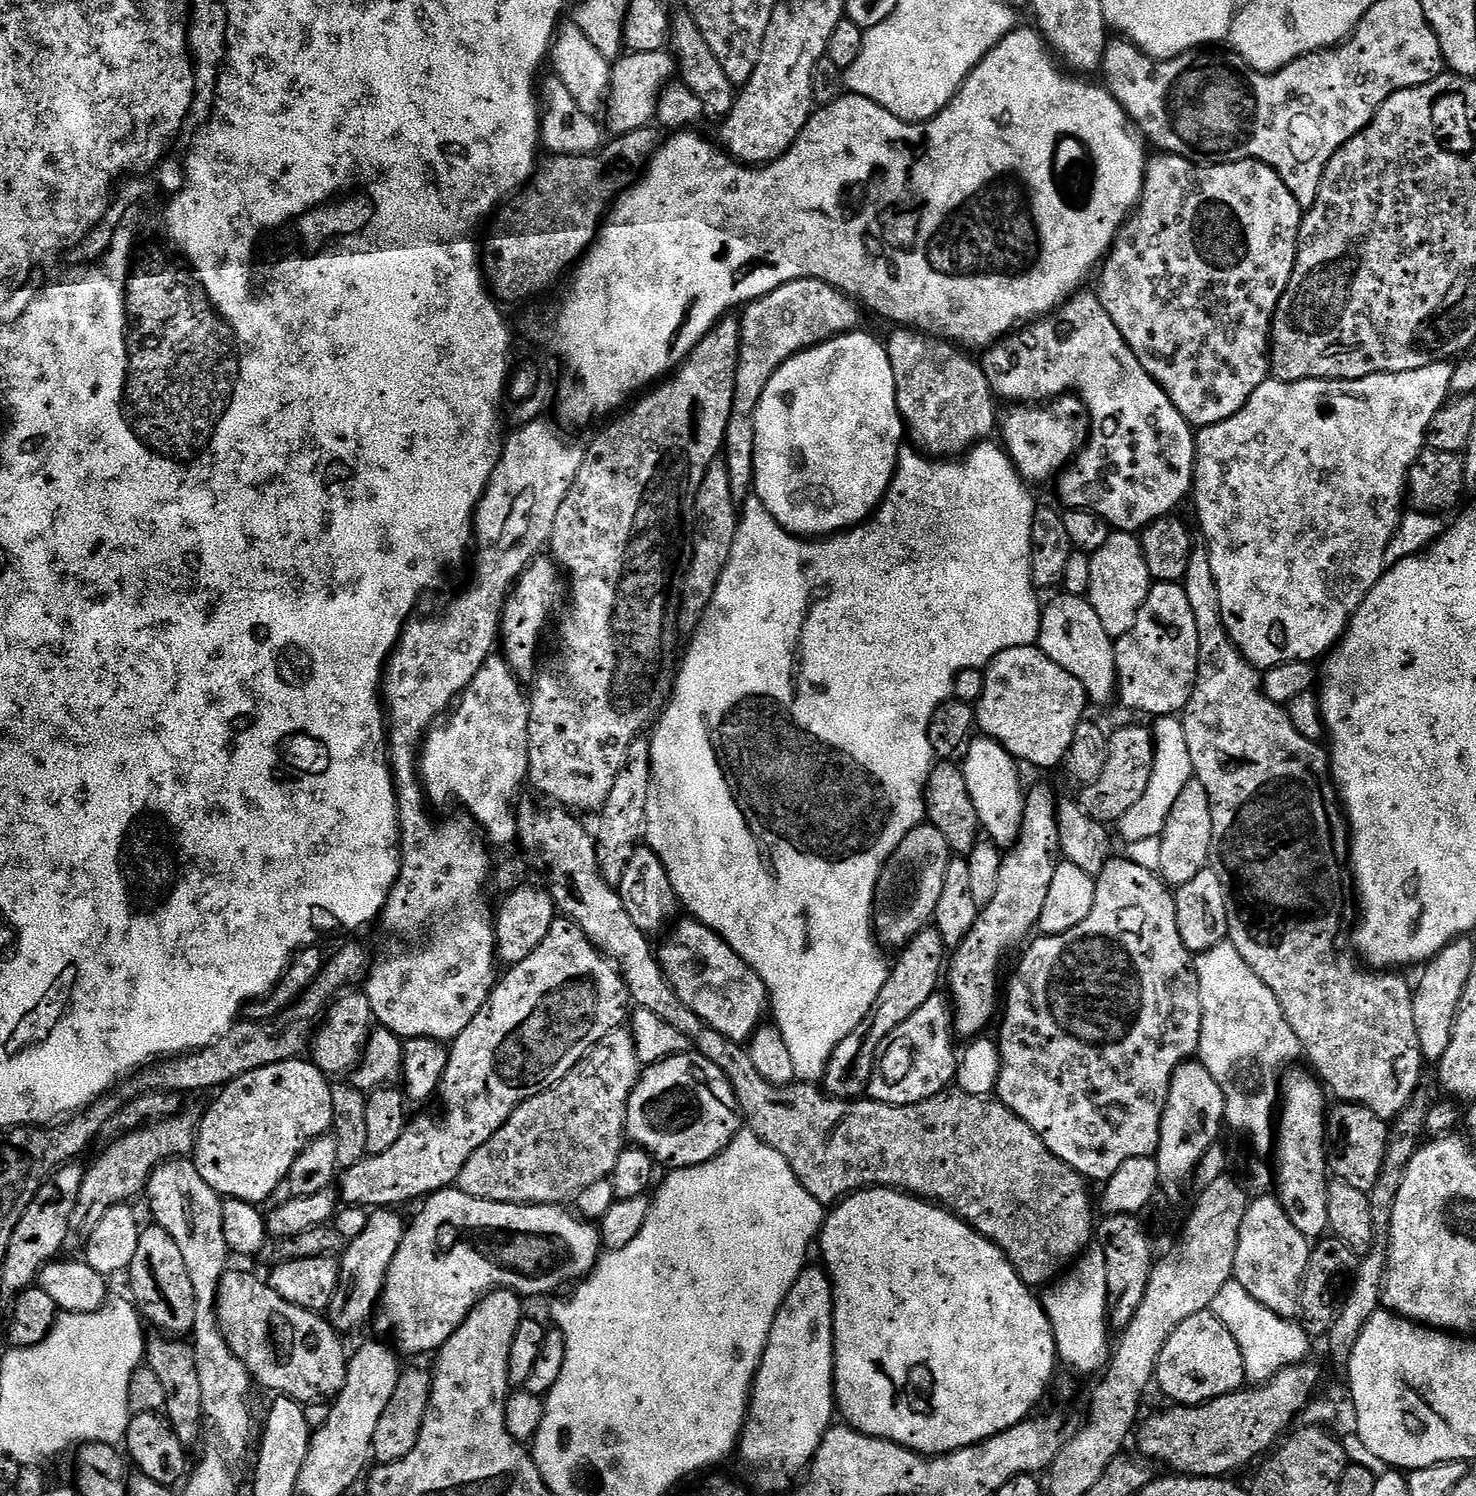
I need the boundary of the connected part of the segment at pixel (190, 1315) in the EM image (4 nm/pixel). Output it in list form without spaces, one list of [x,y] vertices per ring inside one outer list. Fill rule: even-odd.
[[[158,1226],[151,1227],[145,1227],[141,1231],[138,1238],[138,1251],[134,1253],[134,1262],[130,1262],[126,1273],[128,1284],[132,1287],[130,1296],[141,1317],[149,1325],[152,1323],[156,1327],[153,1329],[159,1330],[161,1333],[173,1338],[184,1338],[191,1333],[194,1326],[194,1314],[196,1313],[194,1286],[190,1282],[190,1273],[186,1271],[186,1261],[182,1258],[181,1252],[178,1251],[178,1246],[175,1244],[174,1238],[170,1238],[170,1234],[166,1234],[166,1230],[162,1230]]]

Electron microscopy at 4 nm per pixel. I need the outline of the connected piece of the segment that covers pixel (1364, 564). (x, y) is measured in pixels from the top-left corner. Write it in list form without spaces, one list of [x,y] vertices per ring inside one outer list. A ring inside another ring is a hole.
[[[1443,360],[1442,362],[1434,362],[1430,366],[1422,366],[1418,370],[1370,374],[1361,380],[1303,380],[1302,382],[1282,382],[1275,378],[1269,378],[1262,382],[1262,386],[1258,386],[1258,390],[1254,390],[1254,394],[1250,394],[1246,406],[1242,406],[1242,410],[1238,410],[1238,414],[1234,414],[1230,418],[1226,418],[1217,424],[1211,424],[1210,426],[1201,428],[1195,433],[1196,474],[1194,477],[1194,500],[1196,496],[1196,516],[1200,519],[1201,530],[1204,531],[1205,541],[1203,540],[1203,543],[1206,545],[1208,553],[1210,554],[1210,566],[1214,569],[1214,582],[1218,582],[1218,598],[1222,606],[1222,618],[1228,631],[1228,637],[1234,642],[1236,649],[1243,654],[1244,659],[1247,660],[1253,668],[1257,670],[1267,670],[1274,666],[1282,666],[1286,662],[1316,662],[1316,659],[1319,661],[1329,649],[1340,643],[1340,639],[1343,638],[1344,631],[1348,629],[1348,624],[1352,620],[1353,614],[1362,606],[1366,594],[1370,594],[1370,590],[1374,590],[1374,586],[1380,581],[1382,574],[1386,570],[1384,563],[1386,550],[1394,538],[1396,527],[1400,525],[1402,509],[1406,504],[1408,475],[1412,467],[1418,463],[1420,453],[1425,451],[1424,435],[1426,434],[1426,426],[1430,426],[1430,418],[1434,418],[1434,414],[1438,414],[1438,410],[1446,403],[1452,392],[1452,370],[1453,365],[1449,363],[1449,361]]]

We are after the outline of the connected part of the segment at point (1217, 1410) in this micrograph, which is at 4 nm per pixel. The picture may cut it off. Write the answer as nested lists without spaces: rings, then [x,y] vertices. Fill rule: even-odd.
[[[1303,1362],[1283,1368],[1271,1380],[1265,1381],[1262,1386],[1248,1386],[1239,1392],[1231,1392],[1205,1404],[1168,1406],[1165,1412],[1154,1413],[1148,1421],[1145,1419],[1139,1425],[1139,1455],[1157,1465],[1158,1463],[1165,1464],[1168,1467],[1165,1469],[1181,1476],[1227,1477],[1235,1468],[1244,1468],[1251,1460],[1259,1461],[1293,1427],[1292,1419],[1295,1416],[1299,1417],[1317,1395],[1315,1392],[1320,1384],[1320,1372],[1310,1363]]]

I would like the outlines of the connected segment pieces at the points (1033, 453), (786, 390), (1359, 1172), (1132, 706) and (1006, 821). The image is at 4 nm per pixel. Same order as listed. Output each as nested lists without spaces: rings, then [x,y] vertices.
[[[1058,396],[1043,406],[1017,403],[1005,408],[1008,409],[1005,412],[1003,409],[998,420],[999,439],[1016,473],[1032,486],[1044,484],[1048,479],[1051,481],[1057,473],[1067,468],[1090,435],[1088,408],[1079,396]]]
[[[857,330],[847,332],[844,336],[836,336],[833,340],[827,340],[825,344],[808,348],[797,356],[791,356],[776,371],[774,378],[770,378],[770,382],[766,382],[766,390],[762,390],[762,398],[756,407],[754,430],[756,431],[754,496],[755,499],[762,502],[762,506],[766,506],[766,510],[770,510],[773,518],[786,531],[792,533],[793,536],[823,538],[854,528],[857,524],[863,524],[884,501],[884,495],[888,493],[888,487],[896,473],[896,463],[900,457],[901,447],[906,440],[904,420],[900,417],[900,411],[896,405],[894,370],[890,366],[887,347],[881,341],[879,344],[874,337],[867,336],[864,330]]]
[[[1337,1103],[1326,1116],[1331,1175],[1337,1180],[1347,1182],[1349,1186],[1371,1194],[1374,1182],[1378,1182],[1378,1174],[1382,1174],[1382,1162],[1386,1162],[1389,1135],[1389,1121],[1378,1118],[1374,1110],[1361,1104]]]
[[[1153,583],[1134,626],[1115,641],[1116,645],[1116,696],[1118,704],[1132,712],[1145,712],[1149,718],[1175,716],[1183,713],[1186,702],[1196,685],[1198,674],[1198,625],[1194,623],[1194,610],[1190,610],[1190,598],[1186,598],[1183,583]]]
[[[976,738],[967,745],[963,753],[962,767],[966,778],[966,790],[970,790],[974,810],[978,814],[980,827],[986,833],[987,839],[1001,850],[1011,848],[1022,830],[1026,795],[1025,785],[1020,785],[1021,769],[1017,760],[998,741]]]

